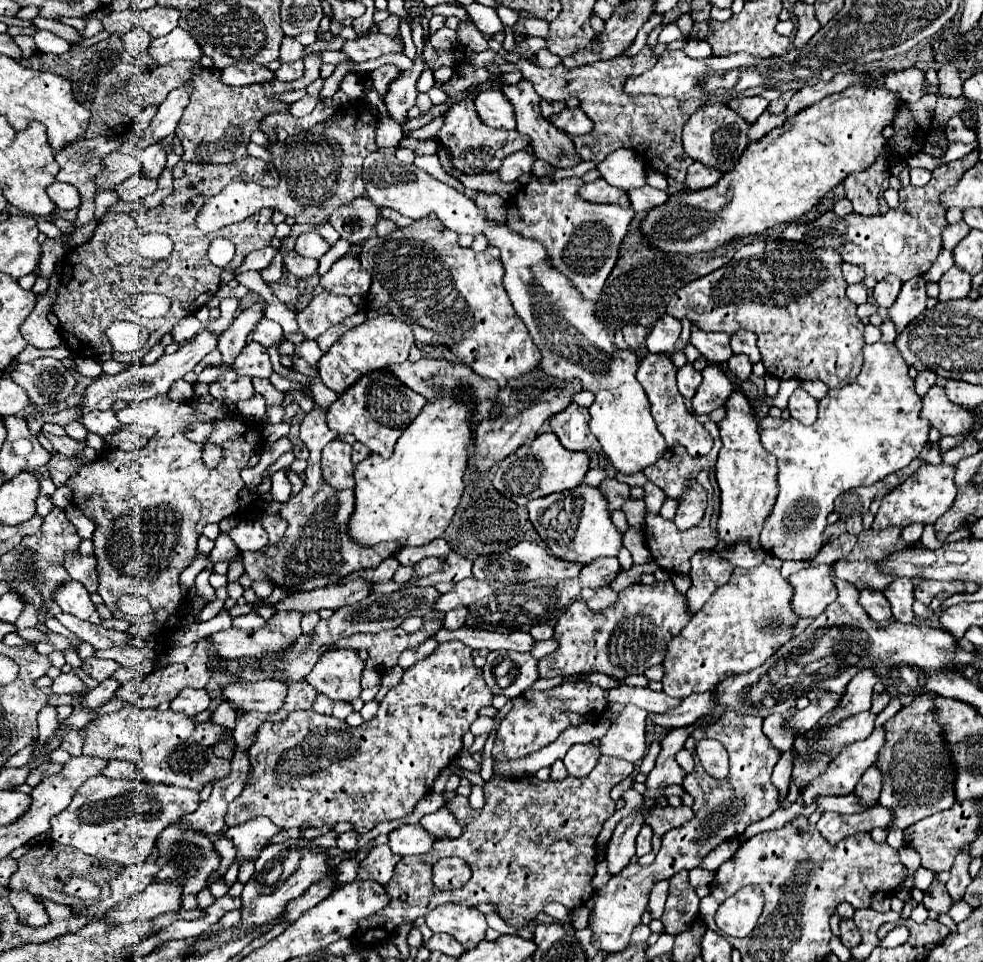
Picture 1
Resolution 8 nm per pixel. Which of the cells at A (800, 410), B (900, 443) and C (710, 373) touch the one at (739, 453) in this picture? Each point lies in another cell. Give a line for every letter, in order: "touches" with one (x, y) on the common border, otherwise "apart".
A: apart
B: touches (777, 485)
C: touches (730, 395)

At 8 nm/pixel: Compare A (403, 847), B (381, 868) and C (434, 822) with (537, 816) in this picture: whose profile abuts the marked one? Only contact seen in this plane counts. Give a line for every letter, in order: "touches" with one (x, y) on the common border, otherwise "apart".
A: touches (420, 854)
B: touches (393, 872)
C: touches (457, 821)

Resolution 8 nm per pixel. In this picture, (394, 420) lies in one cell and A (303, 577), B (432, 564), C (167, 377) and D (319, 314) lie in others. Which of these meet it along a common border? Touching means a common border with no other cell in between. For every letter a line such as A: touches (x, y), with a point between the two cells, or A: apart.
A: touches (325, 416)
B: apart
C: apart
D: apart

